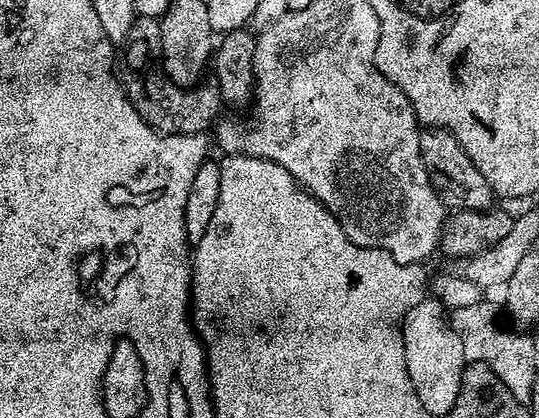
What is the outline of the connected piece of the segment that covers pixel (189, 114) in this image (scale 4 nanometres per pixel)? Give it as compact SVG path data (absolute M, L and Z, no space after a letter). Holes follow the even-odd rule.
M142 24L130 31L129 41L125 43L126 55L120 58L120 77L122 87L131 104L152 129L160 134L193 136L206 134L219 121L224 110L222 94L217 85L199 84L193 88L183 88L171 82L160 69L156 57L155 31ZM151 42L151 43L150 43ZM219 113L219 114L218 114Z

